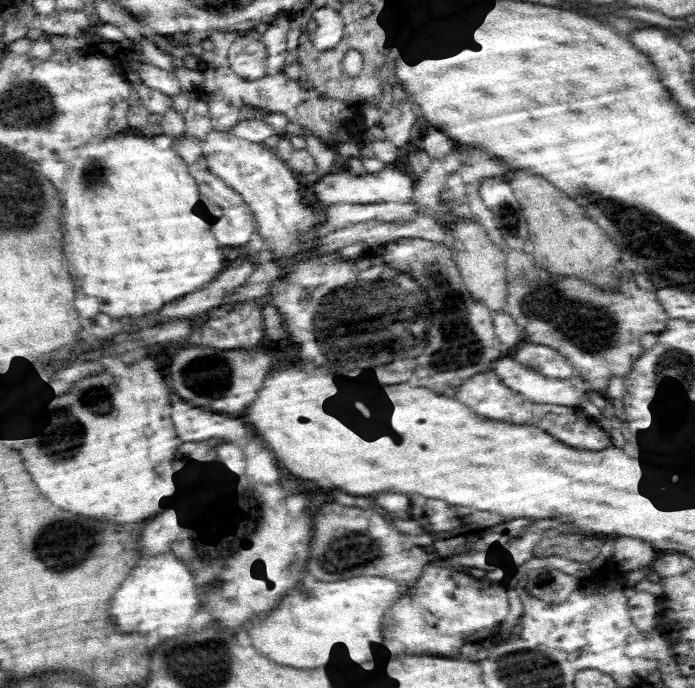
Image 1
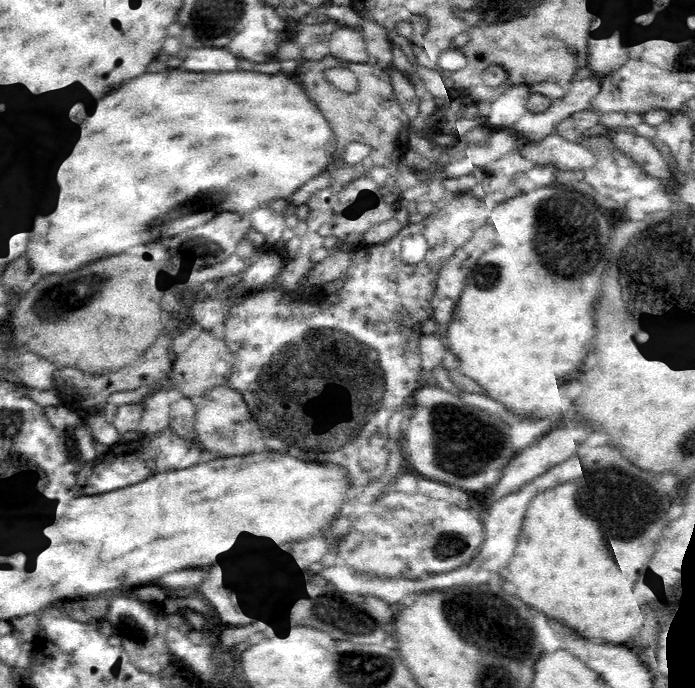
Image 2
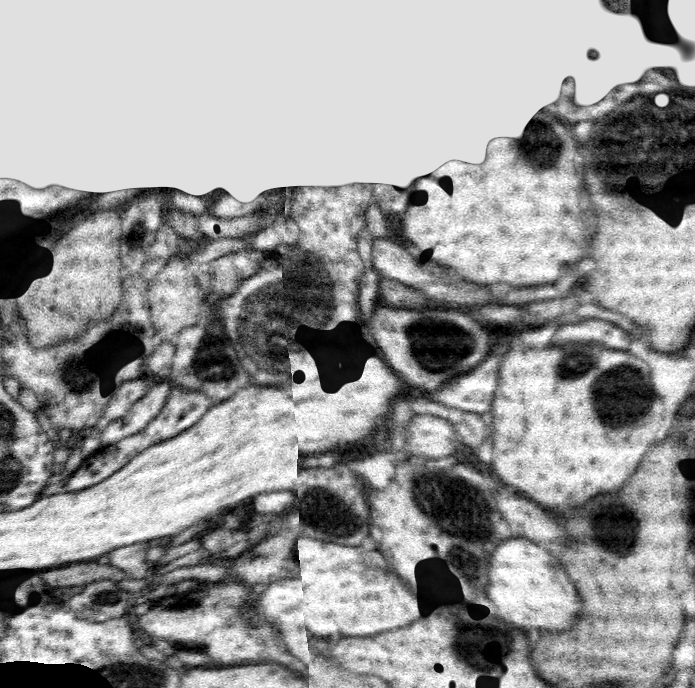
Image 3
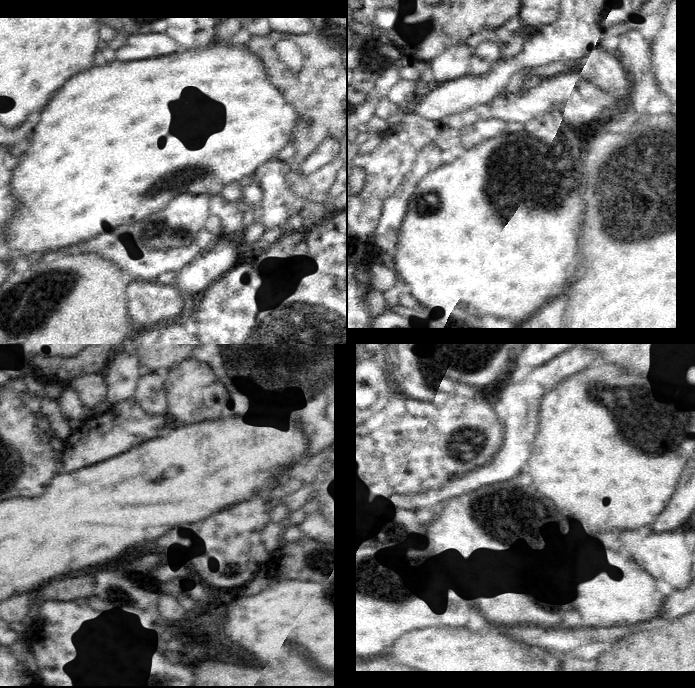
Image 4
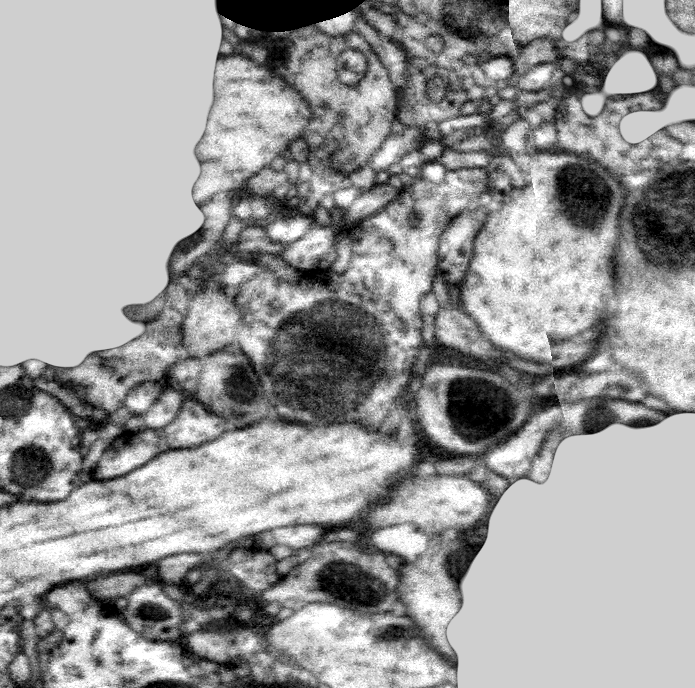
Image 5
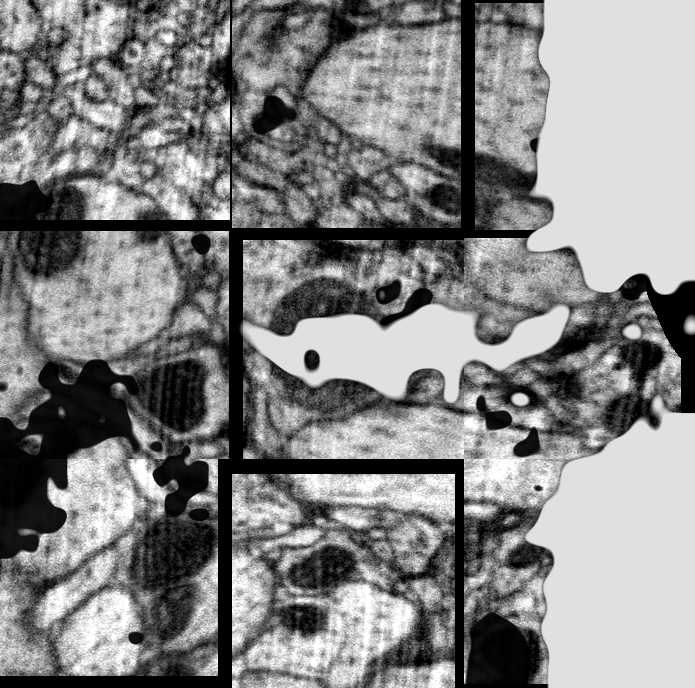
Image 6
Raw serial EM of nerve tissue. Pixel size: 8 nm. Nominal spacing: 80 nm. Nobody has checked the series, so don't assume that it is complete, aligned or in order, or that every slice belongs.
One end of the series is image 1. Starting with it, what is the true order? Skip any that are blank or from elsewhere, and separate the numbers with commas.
1, 3, 5, 6, 2, 4

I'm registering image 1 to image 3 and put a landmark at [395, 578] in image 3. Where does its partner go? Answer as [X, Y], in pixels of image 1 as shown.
[281, 614]

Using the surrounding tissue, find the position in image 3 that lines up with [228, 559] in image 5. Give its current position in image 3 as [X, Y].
[196, 538]

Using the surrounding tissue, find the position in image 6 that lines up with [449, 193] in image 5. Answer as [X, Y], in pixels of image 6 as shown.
[186, 167]

